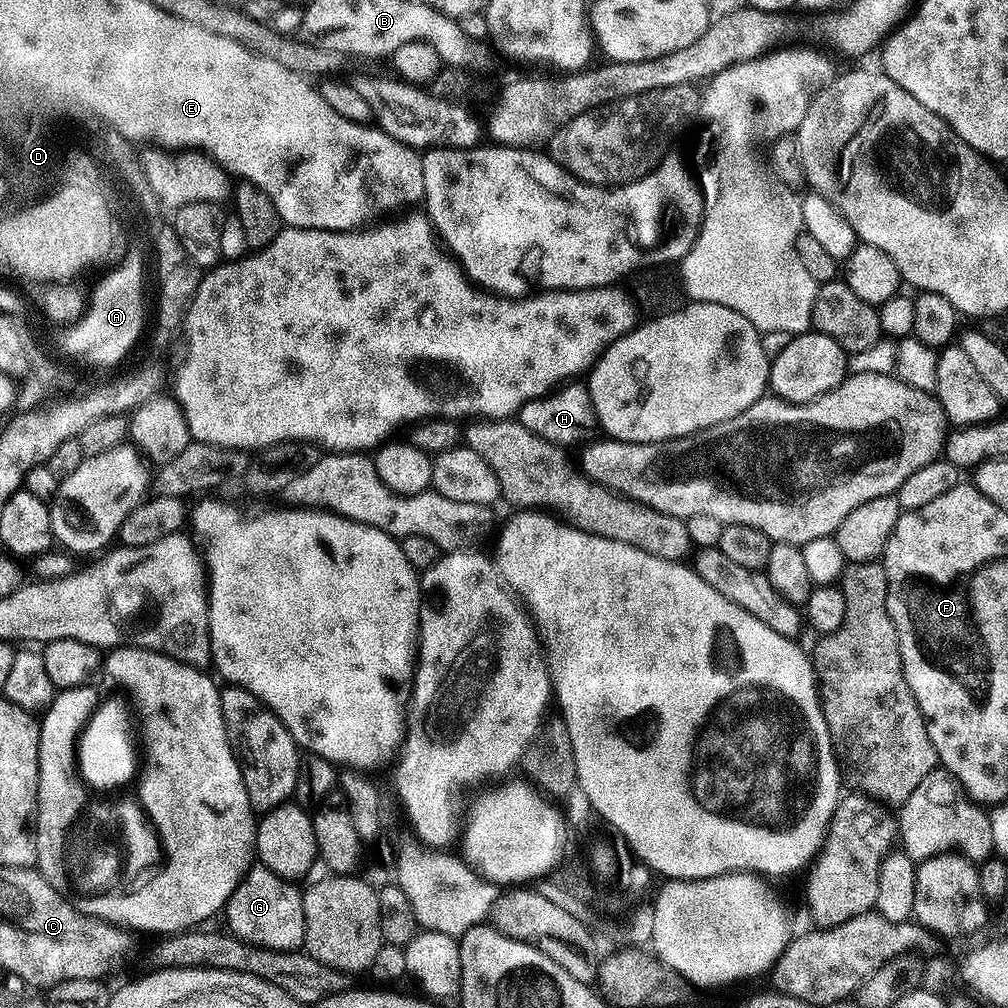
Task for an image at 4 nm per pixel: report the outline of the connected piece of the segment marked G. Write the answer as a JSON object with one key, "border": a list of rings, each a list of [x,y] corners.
{"border":[[[256,862],[249,868],[229,898],[226,905],[227,912],[227,931],[254,947],[284,952],[303,949],[306,930],[304,893],[293,881],[283,880],[265,864]]]}

